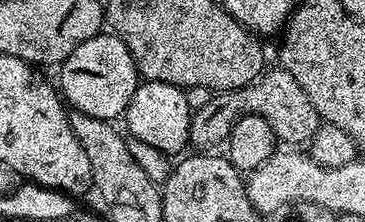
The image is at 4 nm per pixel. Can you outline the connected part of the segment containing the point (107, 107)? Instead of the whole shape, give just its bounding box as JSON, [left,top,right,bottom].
[56,34,140,122]

